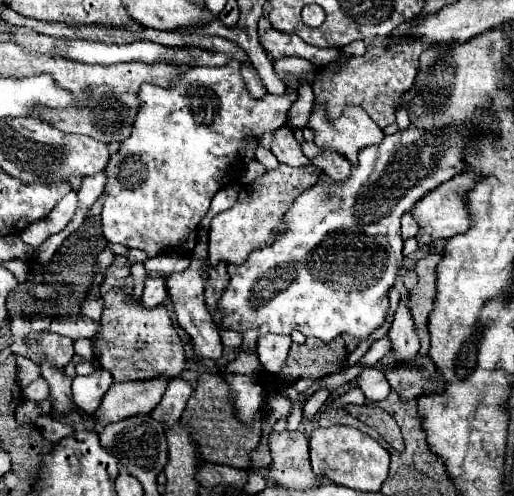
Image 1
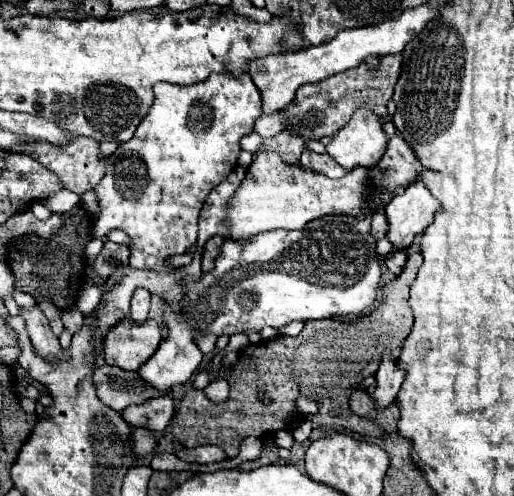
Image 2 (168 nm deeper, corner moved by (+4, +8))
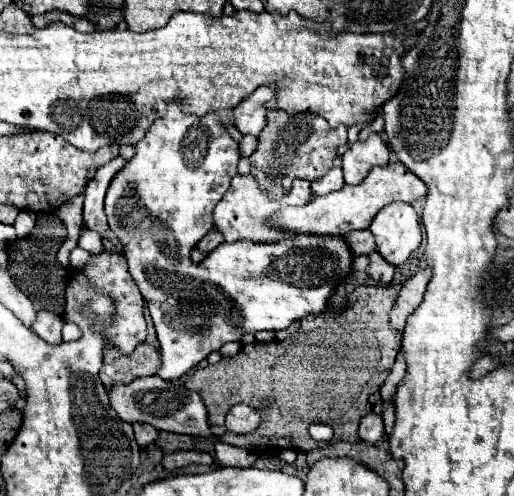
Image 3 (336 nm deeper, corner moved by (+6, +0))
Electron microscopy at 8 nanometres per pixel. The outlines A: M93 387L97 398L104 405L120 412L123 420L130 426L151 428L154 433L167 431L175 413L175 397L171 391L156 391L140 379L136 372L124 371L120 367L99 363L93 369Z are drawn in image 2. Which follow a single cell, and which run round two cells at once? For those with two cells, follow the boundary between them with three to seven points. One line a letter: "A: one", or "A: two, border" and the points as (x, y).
A: two, border (166, 393), (152, 396), (140, 403), (129, 404), (119, 411)

